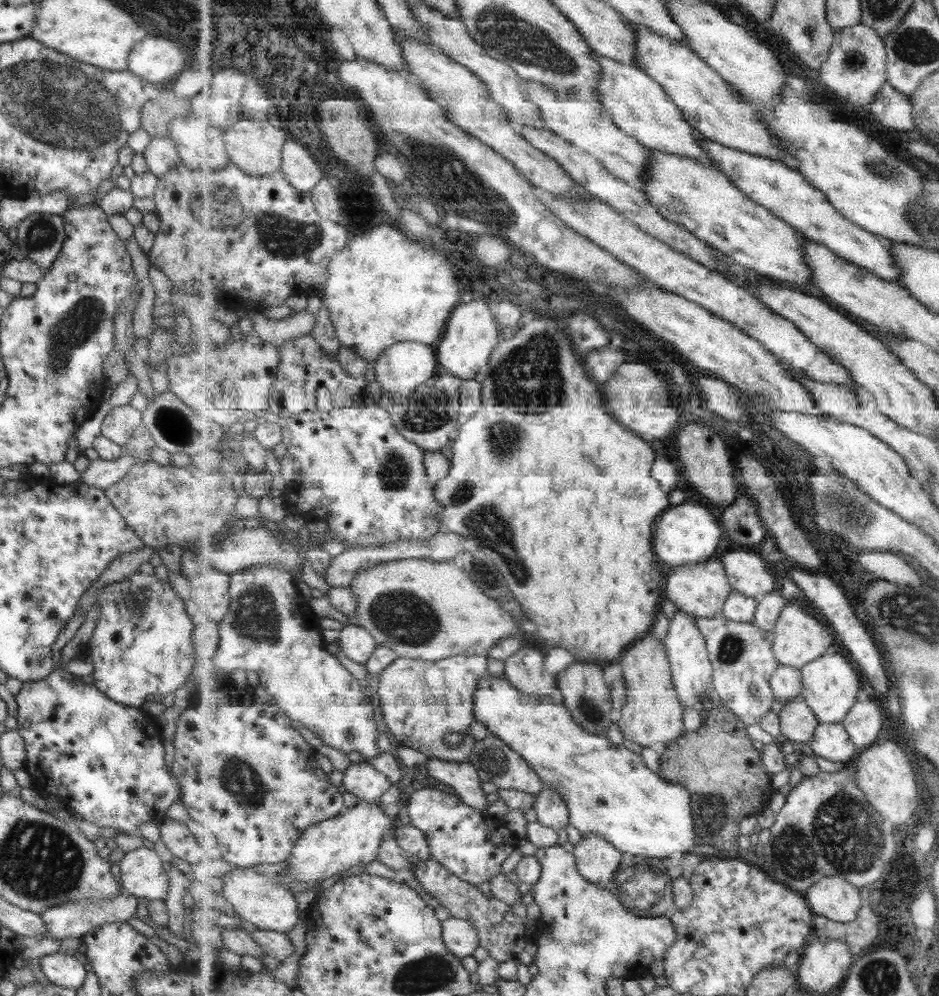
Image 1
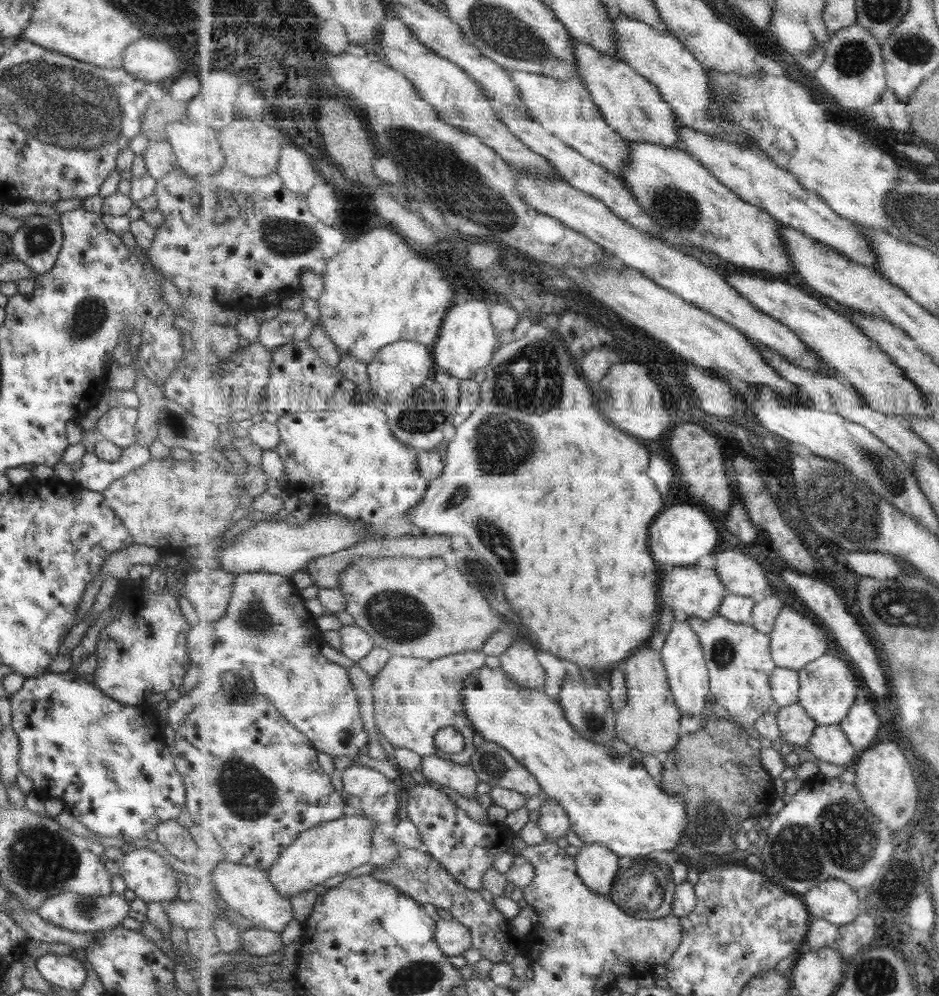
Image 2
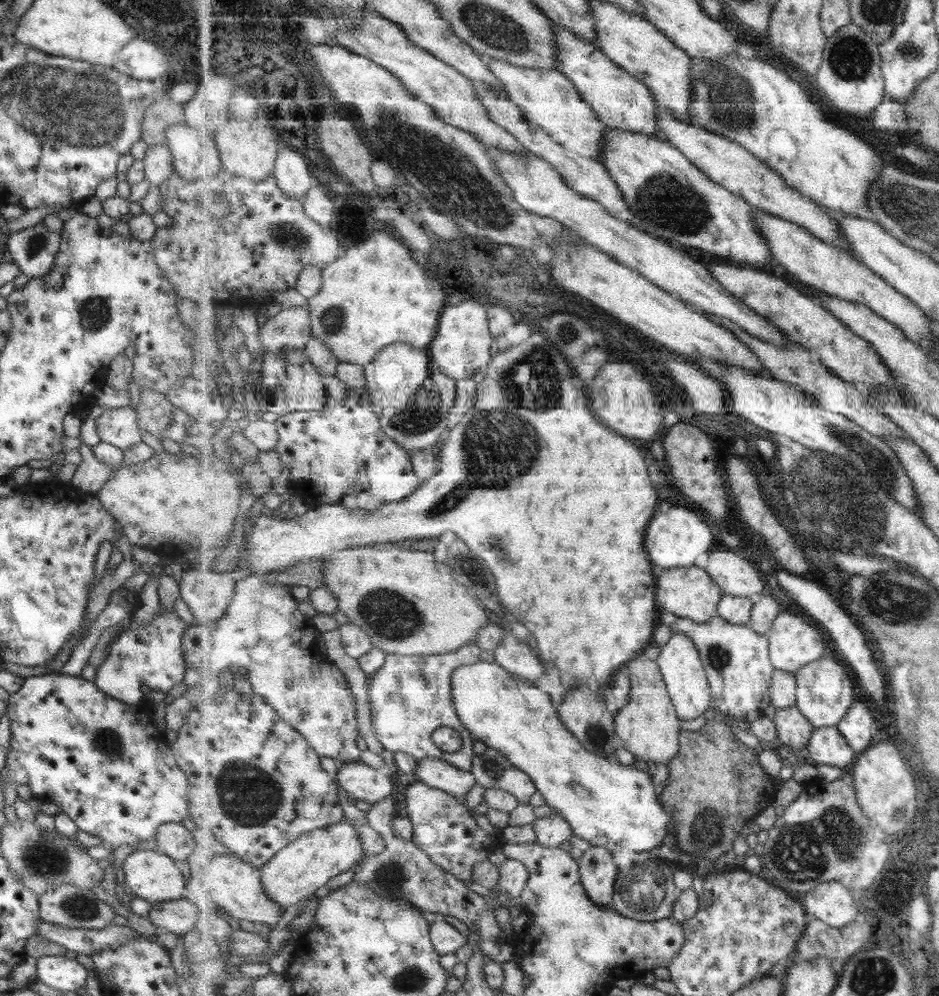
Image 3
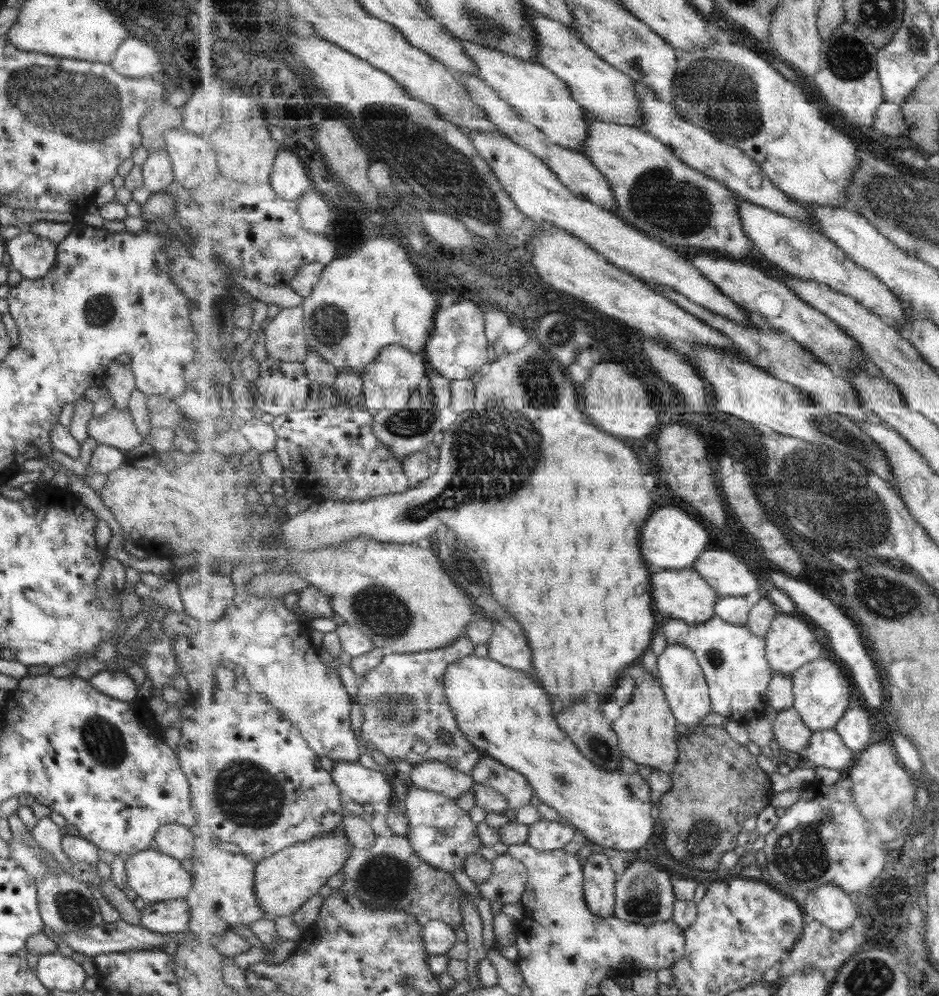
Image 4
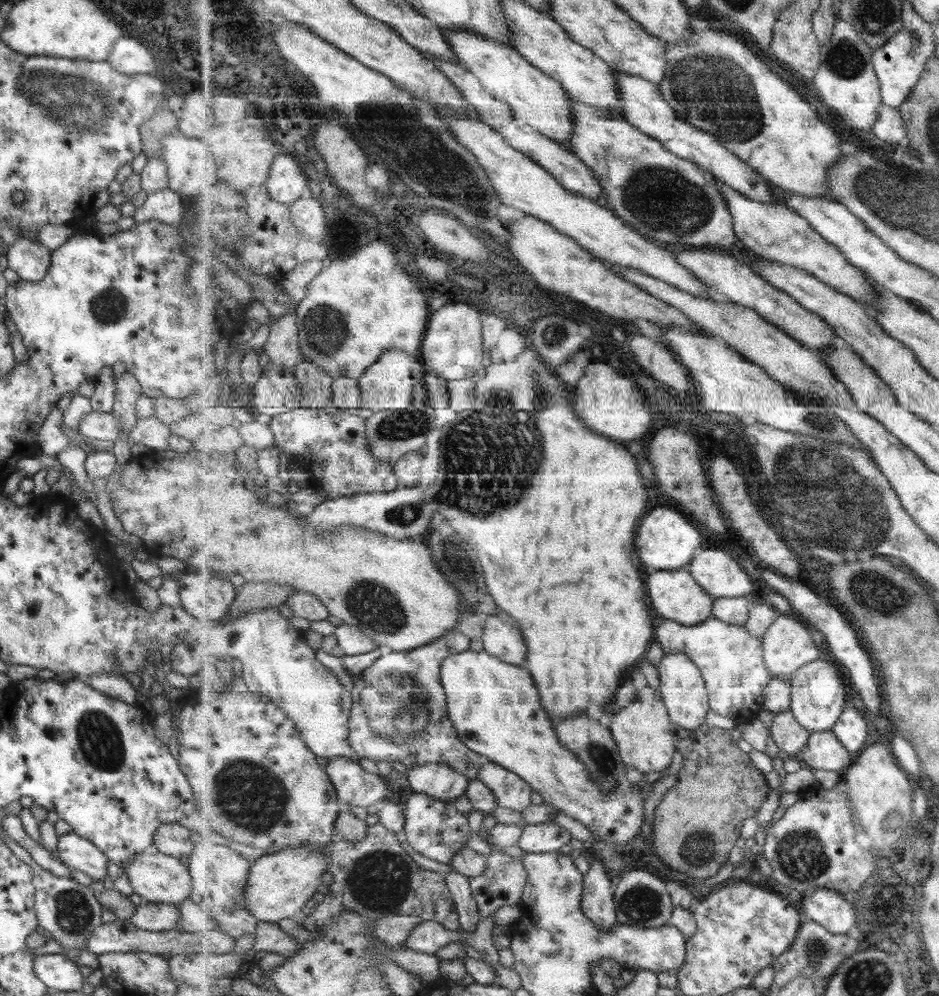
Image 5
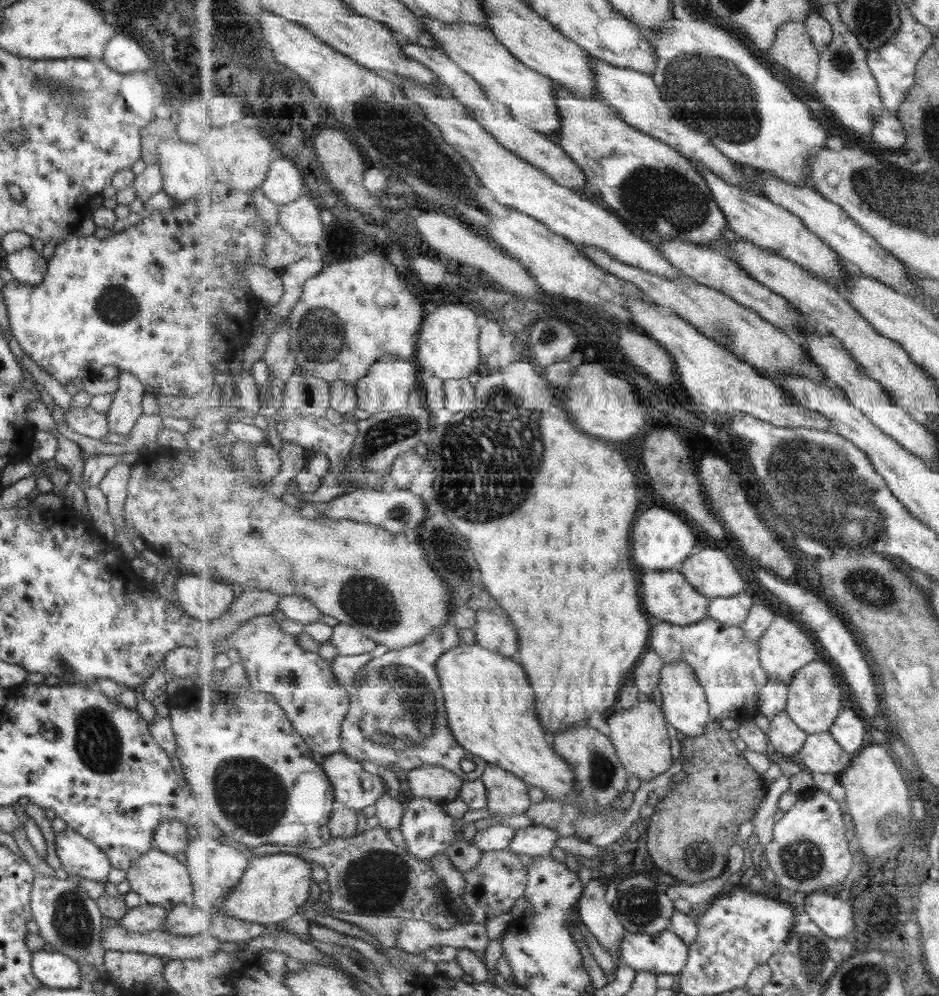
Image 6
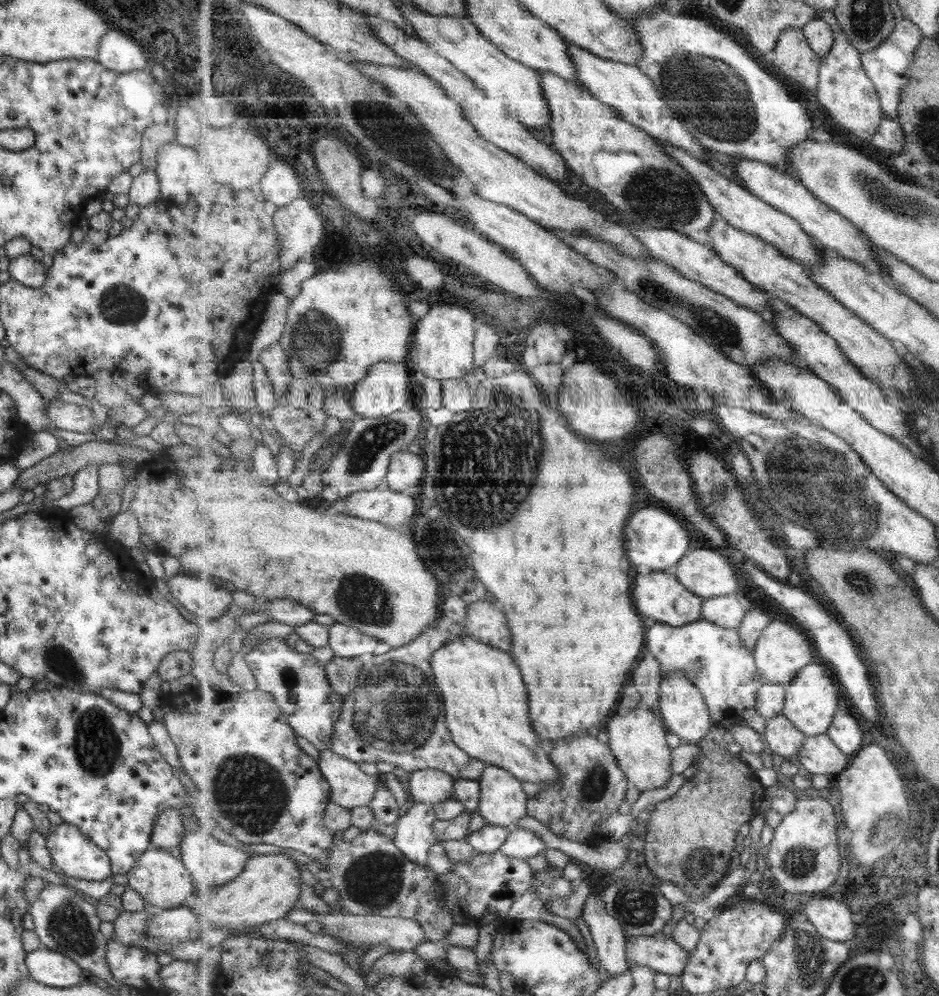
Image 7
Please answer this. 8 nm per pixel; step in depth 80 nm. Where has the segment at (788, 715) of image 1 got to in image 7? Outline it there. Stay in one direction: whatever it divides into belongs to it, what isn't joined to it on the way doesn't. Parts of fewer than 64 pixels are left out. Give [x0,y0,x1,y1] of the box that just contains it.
[764,713,808,760]

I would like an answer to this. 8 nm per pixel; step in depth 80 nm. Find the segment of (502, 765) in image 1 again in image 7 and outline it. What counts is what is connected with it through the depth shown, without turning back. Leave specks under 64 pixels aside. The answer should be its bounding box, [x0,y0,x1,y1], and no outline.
[477,764,528,828]

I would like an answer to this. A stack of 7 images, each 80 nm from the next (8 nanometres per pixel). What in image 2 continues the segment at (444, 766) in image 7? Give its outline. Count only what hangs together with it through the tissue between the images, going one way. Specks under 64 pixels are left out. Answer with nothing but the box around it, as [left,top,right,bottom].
[374,650,486,766]

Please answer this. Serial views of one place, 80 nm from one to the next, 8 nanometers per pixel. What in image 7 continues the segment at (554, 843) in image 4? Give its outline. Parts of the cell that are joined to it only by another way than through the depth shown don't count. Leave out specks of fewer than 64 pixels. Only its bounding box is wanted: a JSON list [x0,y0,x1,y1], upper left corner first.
[501,827,549,859]

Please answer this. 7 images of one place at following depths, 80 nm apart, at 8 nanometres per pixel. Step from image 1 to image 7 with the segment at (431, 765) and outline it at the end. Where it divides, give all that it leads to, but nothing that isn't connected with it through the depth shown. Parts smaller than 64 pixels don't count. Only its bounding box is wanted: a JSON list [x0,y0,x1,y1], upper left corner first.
[408,769,456,804]

